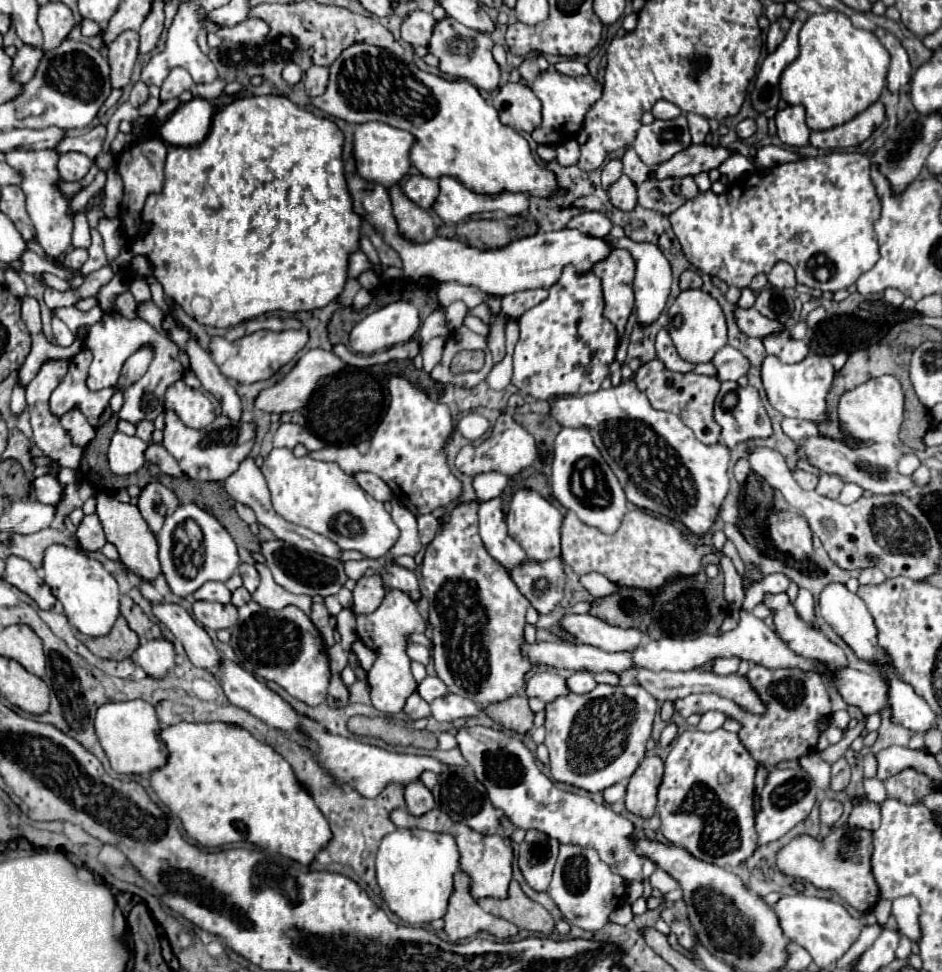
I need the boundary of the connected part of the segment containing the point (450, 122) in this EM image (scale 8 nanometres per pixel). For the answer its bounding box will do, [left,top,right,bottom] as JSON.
[311,43,565,199]

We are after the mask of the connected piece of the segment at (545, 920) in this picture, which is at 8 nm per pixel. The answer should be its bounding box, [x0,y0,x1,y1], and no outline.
[477,879,555,935]

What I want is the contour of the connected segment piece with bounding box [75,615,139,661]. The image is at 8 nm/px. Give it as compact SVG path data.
M119 615L119 619L115 621L113 629L109 635L105 637L85 637L81 633L75 631L75 637L91 651L95 653L97 657L103 657L103 659L127 659L133 655L133 651L137 649L139 645L139 637L137 633L127 625L125 617Z

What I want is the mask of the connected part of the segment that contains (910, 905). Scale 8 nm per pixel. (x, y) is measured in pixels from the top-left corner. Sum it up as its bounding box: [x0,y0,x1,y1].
[893,895,921,941]

